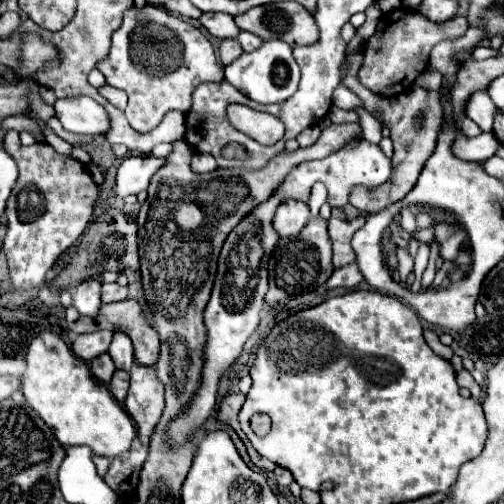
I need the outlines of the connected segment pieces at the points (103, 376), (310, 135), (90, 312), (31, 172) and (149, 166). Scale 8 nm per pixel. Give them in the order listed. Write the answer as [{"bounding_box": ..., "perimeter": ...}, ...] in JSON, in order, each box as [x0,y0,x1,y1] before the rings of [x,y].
[{"bounding_box":[90,354,116,384],"perimeter":[[[100,354],[98,358],[94,358],[94,360],[90,362],[90,370],[92,370],[92,374],[94,374],[100,382],[108,384],[110,378],[112,378],[112,374],[114,374],[114,370],[116,370],[116,366],[114,366],[110,354]]]},{"bounding_box":[298,126,320,148],"perimeter":[[[312,126],[312,128],[308,128],[308,130],[304,130],[304,132],[300,132],[298,134],[298,144],[300,144],[300,148],[306,148],[306,146],[310,146],[310,144],[314,144],[316,140],[318,140],[318,136],[320,136],[320,126]]]},{"bounding_box":[72,280,102,316],"perimeter":[[[86,280],[86,282],[78,284],[72,292],[72,302],[74,302],[74,308],[82,316],[94,316],[102,306],[102,302],[100,302],[100,282],[98,280]]]},{"bounding_box":[4,130,98,290],"perimeter":[[[6,130],[4,146],[20,170],[6,204],[4,254],[8,258],[10,282],[16,290],[40,290],[46,286],[46,274],[58,256],[84,232],[98,198],[98,186],[88,166],[72,156],[58,154],[50,144],[36,142],[26,148],[20,144],[16,130]]]},{"bounding_box":[116,156,164,202],"perimeter":[[[130,156],[118,166],[116,174],[116,200],[122,202],[130,194],[138,194],[148,188],[154,172],[164,164],[164,158],[154,156]]]}]

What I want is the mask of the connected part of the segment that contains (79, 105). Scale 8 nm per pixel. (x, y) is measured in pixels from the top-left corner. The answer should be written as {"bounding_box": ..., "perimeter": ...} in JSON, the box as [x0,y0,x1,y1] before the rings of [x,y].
{"bounding_box":[54,96,108,134],"perimeter":[[[88,96],[60,98],[54,104],[56,118],[64,130],[74,134],[104,134],[108,130],[108,114]]]}

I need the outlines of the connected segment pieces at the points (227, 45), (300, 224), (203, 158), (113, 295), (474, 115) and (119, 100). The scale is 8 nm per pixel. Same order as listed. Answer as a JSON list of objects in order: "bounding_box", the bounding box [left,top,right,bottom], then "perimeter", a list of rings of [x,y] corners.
[{"bounding_box":[220,38,244,66],"perimeter":[[[228,38],[228,40],[222,40],[220,44],[220,58],[222,58],[222,64],[228,66],[232,60],[236,60],[244,50],[240,48],[240,42],[236,38]]]},{"bounding_box":[274,200,310,238],"perimeter":[[[286,200],[278,206],[274,216],[274,228],[284,238],[296,238],[310,220],[310,208],[298,200]]]},{"bounding_box":[192,154,216,174],"perimeter":[[[194,154],[192,158],[192,170],[196,174],[204,174],[204,172],[212,172],[216,170],[216,158],[212,154]]]},{"bounding_box":[102,284,128,302],"perimeter":[[[102,284],[102,302],[120,302],[128,298],[128,288],[118,284]]]},{"bounding_box":[466,92,500,132],"perimeter":[[[476,92],[472,94],[472,100],[468,100],[466,104],[466,116],[472,118],[482,132],[492,132],[492,124],[494,124],[494,116],[500,110],[496,108],[496,104],[492,102],[492,98],[486,92]]]},{"bounding_box":[98,84,126,110],"perimeter":[[[104,84],[104,86],[98,88],[98,92],[100,92],[112,106],[116,106],[116,108],[120,108],[120,110],[126,108],[126,92],[124,92],[124,90],[118,90],[118,88],[112,88],[112,86]]]}]

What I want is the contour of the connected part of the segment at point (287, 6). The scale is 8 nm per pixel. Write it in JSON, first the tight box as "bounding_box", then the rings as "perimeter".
{"bounding_box":[234,2,318,48],"perimeter":[[[298,2],[254,6],[246,14],[234,16],[234,22],[240,30],[252,32],[262,40],[268,40],[268,34],[276,34],[292,48],[318,40],[318,26],[314,16],[308,14],[308,10],[304,10],[304,6]]]}

